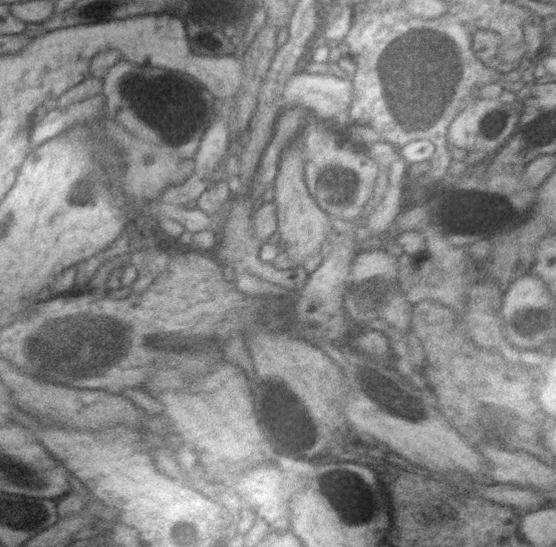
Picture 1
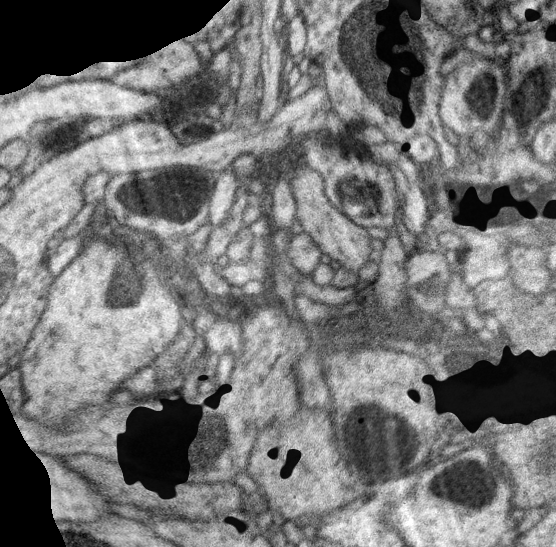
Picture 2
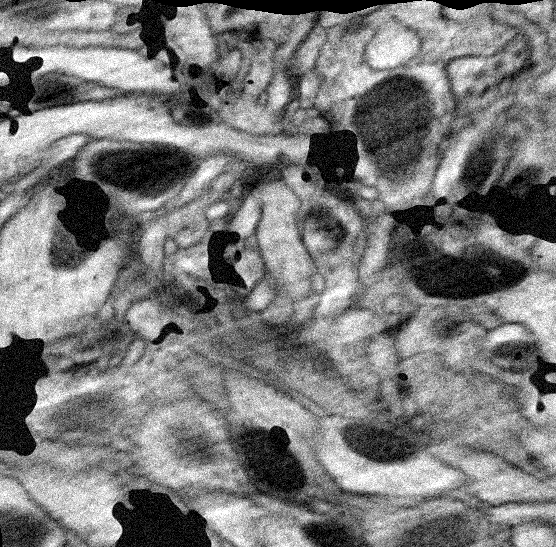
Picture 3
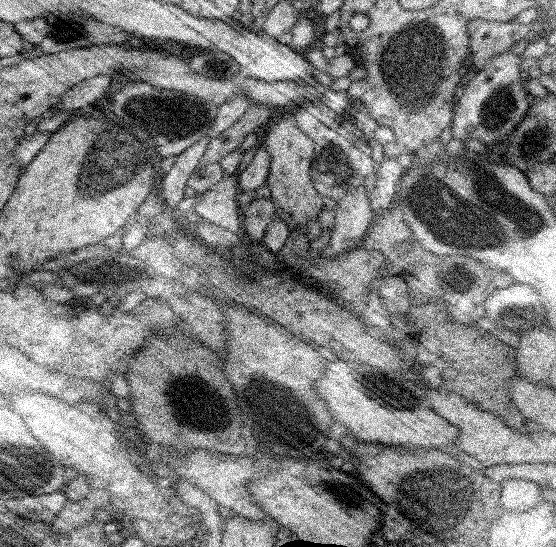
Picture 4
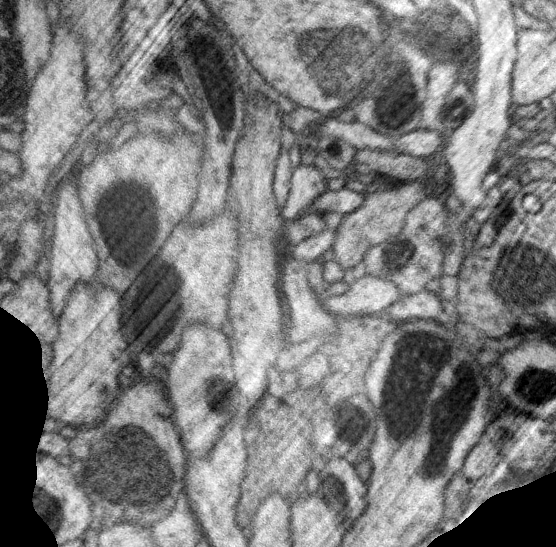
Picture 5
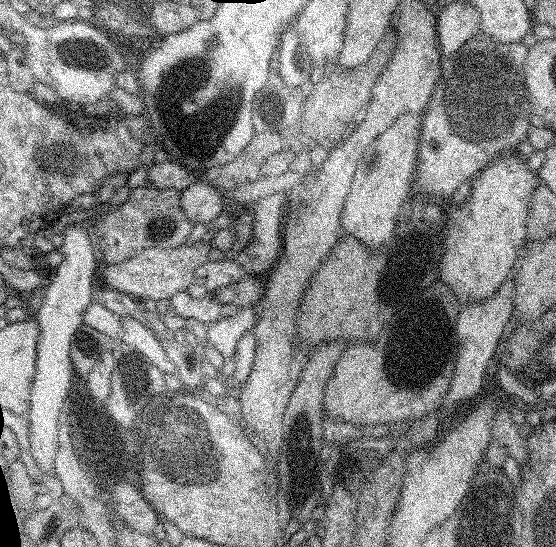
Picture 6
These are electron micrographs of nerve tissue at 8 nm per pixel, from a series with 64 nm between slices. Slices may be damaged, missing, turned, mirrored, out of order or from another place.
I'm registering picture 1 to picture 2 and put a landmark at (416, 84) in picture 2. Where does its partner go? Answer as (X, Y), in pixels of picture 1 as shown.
(437, 104)

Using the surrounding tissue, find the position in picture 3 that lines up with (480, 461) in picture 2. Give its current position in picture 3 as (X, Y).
(354, 531)

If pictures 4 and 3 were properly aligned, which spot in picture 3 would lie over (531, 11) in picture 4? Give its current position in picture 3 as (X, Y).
(517, 39)

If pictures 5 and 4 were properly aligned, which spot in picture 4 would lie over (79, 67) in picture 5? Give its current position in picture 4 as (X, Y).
(37, 390)

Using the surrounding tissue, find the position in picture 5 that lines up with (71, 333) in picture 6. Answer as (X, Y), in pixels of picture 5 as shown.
(471, 115)

